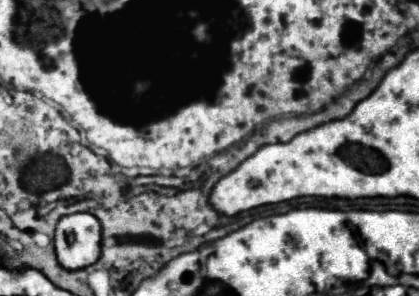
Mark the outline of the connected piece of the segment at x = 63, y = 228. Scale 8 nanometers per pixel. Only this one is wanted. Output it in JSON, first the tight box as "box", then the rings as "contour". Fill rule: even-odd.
{"box":[56,212,100,270],"contour":[[[78,212],[60,218],[56,226],[56,256],[62,268],[82,270],[100,258],[100,222]]]}

